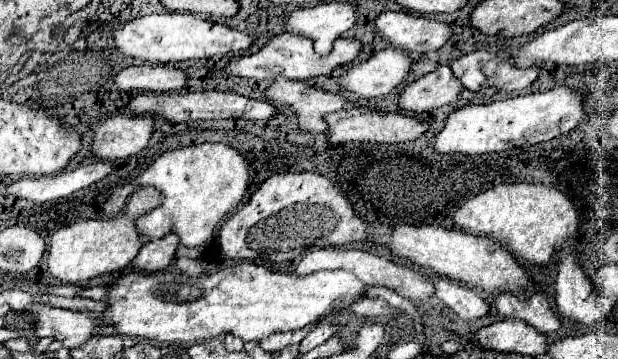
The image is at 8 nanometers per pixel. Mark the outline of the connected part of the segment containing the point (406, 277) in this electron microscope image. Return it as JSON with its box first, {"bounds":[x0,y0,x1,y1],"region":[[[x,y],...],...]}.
{"bounds":[295,248,433,300],"region":[[[321,248],[321,250],[313,250],[309,254],[303,256],[303,260],[297,262],[295,272],[305,276],[317,270],[347,270],[351,274],[355,274],[363,284],[367,286],[385,286],[395,290],[397,294],[401,294],[403,298],[409,300],[421,300],[421,298],[429,298],[433,294],[433,284],[425,280],[425,276],[421,272],[415,272],[407,266],[395,264],[383,256],[371,254],[371,252],[363,252],[363,250],[339,250],[339,248]]]}

